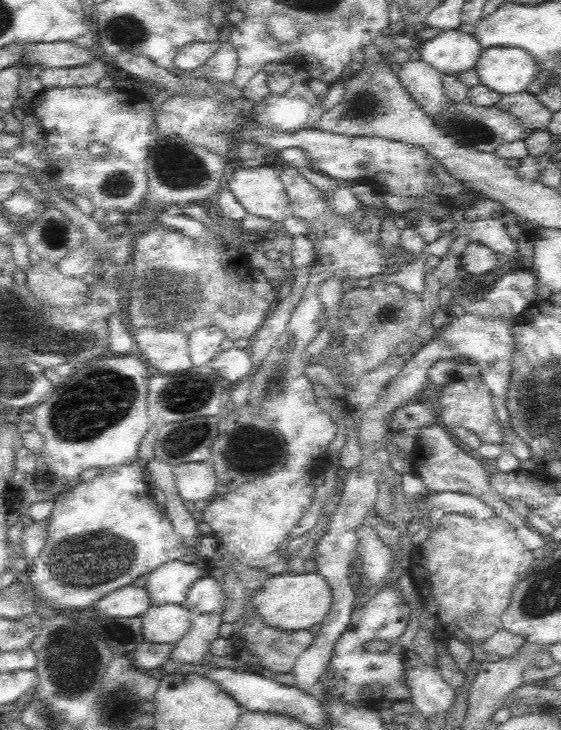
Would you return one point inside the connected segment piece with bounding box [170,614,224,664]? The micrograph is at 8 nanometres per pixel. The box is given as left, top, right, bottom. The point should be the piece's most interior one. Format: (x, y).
(193, 648)

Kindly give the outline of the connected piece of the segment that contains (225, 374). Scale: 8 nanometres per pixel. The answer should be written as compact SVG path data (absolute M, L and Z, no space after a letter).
M230 348L230 350L220 350L216 358L212 358L208 370L230 382L244 382L254 372L254 366L248 348L246 350Z

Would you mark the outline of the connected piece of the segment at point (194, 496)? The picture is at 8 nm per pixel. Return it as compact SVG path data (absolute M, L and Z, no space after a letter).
M188 462L172 468L174 482L182 496L182 502L196 500L212 500L216 494L216 470L212 470L212 462Z

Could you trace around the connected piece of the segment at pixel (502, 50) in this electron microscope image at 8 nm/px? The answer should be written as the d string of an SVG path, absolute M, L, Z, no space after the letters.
M492 46L482 50L474 70L480 78L480 84L504 96L526 92L536 72L540 72L536 60L526 50L506 46Z

